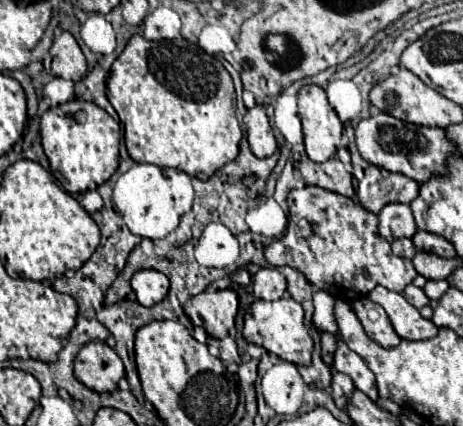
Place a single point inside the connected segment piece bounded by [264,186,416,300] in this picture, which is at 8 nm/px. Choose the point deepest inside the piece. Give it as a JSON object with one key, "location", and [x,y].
{"location":[332,240]}

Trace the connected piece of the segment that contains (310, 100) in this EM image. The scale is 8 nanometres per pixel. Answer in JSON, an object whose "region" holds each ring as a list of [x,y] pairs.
{"region":[[[306,86],[298,92],[298,108],[304,132],[306,154],[314,162],[326,162],[338,150],[342,122],[330,106],[326,92],[320,86]]]}

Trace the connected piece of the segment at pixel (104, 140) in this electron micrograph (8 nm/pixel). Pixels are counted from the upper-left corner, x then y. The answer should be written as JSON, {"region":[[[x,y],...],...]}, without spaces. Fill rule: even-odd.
{"region":[[[74,98],[56,108],[48,108],[40,118],[40,136],[52,172],[60,176],[64,188],[72,194],[98,188],[118,168],[120,126],[94,102]]]}

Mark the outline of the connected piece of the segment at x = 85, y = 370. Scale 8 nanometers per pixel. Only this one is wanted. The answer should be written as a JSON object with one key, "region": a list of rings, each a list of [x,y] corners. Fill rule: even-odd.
{"region":[[[88,342],[74,360],[74,376],[98,394],[114,392],[118,380],[124,378],[124,364],[106,342]]]}

